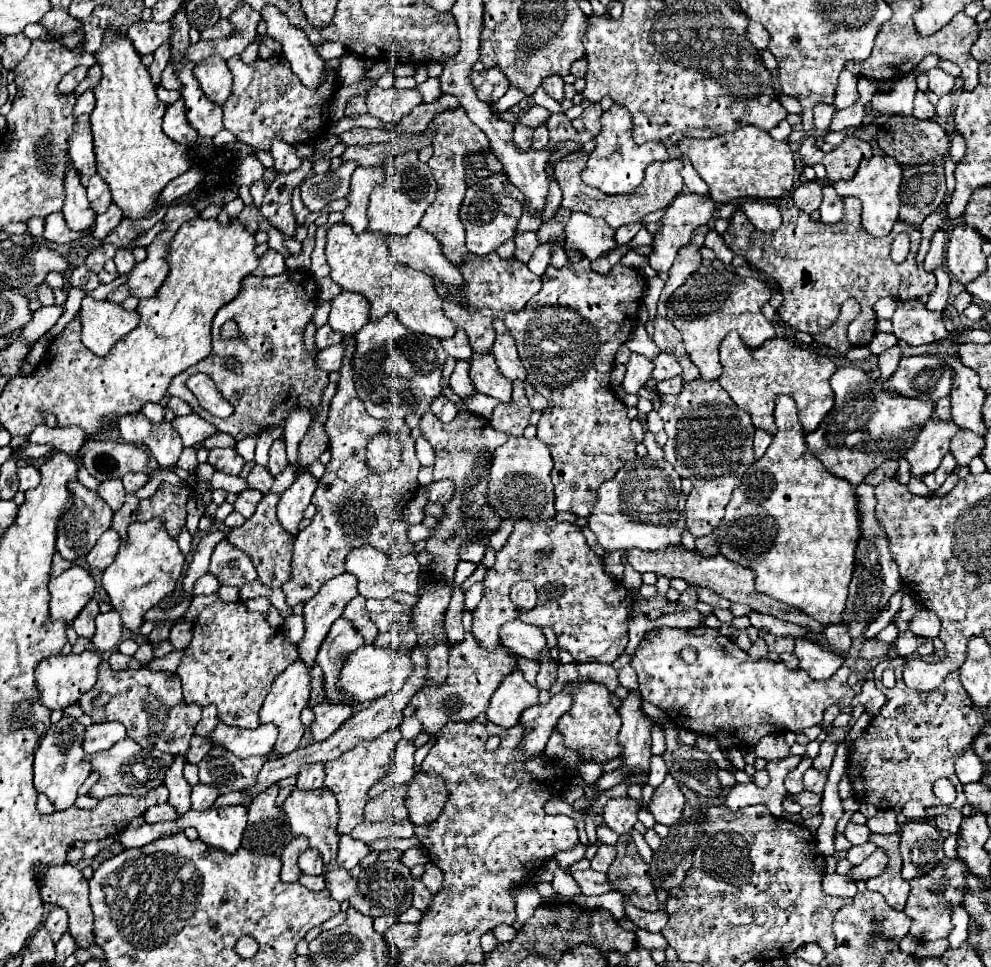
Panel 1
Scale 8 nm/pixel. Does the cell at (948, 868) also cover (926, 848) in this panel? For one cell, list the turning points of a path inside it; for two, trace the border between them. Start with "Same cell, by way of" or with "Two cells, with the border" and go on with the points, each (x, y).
Two cells, with the border (910, 882), (917, 877), (922, 877), (922, 874), (929, 873), (930, 870), (934, 869), (934, 866), (939, 865), (946, 858)

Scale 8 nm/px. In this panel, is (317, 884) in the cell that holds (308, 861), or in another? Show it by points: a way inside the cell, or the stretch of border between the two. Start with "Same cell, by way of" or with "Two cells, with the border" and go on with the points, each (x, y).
Two cells, with the border (302, 873), (306, 873), (310, 876), (323, 876)

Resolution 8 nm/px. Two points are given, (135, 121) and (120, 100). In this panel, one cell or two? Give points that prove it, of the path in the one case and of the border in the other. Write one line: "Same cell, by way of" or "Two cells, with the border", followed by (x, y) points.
Same cell, by way of (129, 110)

